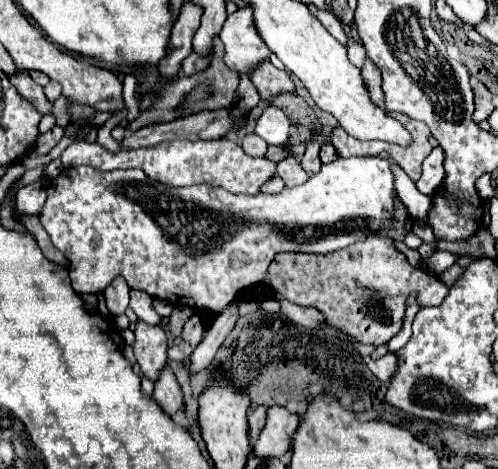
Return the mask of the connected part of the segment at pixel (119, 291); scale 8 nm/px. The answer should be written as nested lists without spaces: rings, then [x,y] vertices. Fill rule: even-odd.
[[[116,278],[104,290],[104,298],[106,298],[106,306],[108,306],[110,314],[114,314],[114,316],[124,314],[124,310],[128,308],[128,292],[130,292],[130,288],[126,286],[124,278]]]

